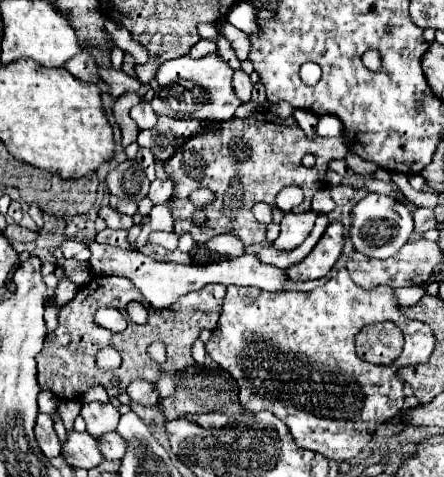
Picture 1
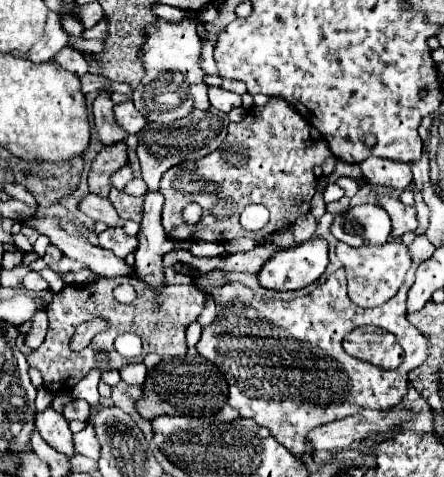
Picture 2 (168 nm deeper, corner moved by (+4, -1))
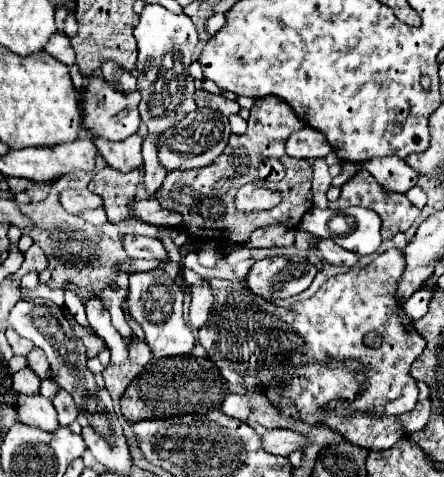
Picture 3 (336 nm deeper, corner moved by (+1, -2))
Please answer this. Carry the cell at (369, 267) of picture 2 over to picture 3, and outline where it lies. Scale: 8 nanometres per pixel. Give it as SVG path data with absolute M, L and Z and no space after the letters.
M316 240L314 244L316 250L322 252L324 260L330 262L332 266L344 266L344 268L352 268L354 262L358 262L356 256L352 256L352 252L344 252L344 248L336 246L332 240Z

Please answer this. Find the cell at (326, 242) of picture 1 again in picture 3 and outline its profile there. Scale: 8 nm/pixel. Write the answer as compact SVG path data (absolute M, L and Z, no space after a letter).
M272 256L254 262L246 274L246 284L256 296L274 302L304 292L312 284L316 272L316 266L306 260L292 262L286 256Z

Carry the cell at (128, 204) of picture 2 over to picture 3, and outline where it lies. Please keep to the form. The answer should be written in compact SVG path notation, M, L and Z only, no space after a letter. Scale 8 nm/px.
M154 198L152 200L136 200L136 204L132 204L132 212L136 212L136 218L140 218L142 222L148 222L152 226L180 226L184 222L184 218L178 212L166 210L162 208Z

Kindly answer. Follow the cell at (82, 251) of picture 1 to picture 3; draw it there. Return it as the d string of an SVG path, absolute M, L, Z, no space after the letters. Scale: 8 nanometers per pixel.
M32 244L32 246L24 252L22 268L13 274L8 275L6 278L20 282L20 279L26 272L42 272L46 266L48 266L48 262L46 262L46 254L38 248L38 244Z

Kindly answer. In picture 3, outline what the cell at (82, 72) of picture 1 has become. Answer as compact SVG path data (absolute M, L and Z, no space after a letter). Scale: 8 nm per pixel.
M56 32L56 34L48 40L48 44L44 46L44 50L46 50L50 56L54 56L56 60L64 62L66 66L74 64L74 50L72 50L72 46L70 46L70 38L68 38L66 34Z

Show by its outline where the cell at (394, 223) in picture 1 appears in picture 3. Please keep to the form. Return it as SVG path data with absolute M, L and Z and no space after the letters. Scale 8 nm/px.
M348 206L348 208L342 208L342 210L334 210L334 208L312 208L304 214L300 226L300 230L304 232L310 232L310 234L316 234L320 238L330 238L332 242L336 242L340 248L344 250L350 250L350 252L356 252L358 256L368 256L368 254L374 254L382 242L382 236L380 236L380 218L376 212L368 210L368 208L358 208L358 206Z

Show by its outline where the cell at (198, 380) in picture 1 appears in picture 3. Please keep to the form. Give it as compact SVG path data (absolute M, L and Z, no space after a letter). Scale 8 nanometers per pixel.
M152 358L142 368L142 374L138 374L138 378L134 378L120 396L120 412L128 422L154 420L174 414L192 414L200 410L220 410L226 396L226 380L218 372L216 364L208 358Z

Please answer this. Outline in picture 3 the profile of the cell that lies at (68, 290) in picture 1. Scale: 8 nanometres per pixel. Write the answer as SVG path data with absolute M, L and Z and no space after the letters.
M38 347L32 348L32 352L26 356L26 360L28 360L28 368L32 368L40 380L50 378L50 368L48 368L48 362L44 360L44 352L40 352Z

